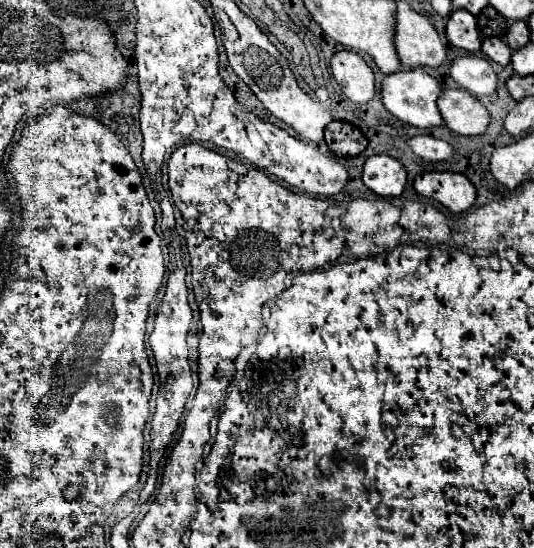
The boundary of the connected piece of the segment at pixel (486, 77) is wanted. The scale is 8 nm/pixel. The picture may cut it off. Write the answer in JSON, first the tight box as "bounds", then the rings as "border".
{"bounds":[449,56,497,96],"border":[[[457,56],[449,68],[451,78],[473,96],[487,96],[495,92],[497,74],[491,64],[475,56]]]}

